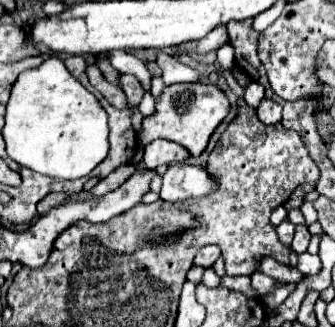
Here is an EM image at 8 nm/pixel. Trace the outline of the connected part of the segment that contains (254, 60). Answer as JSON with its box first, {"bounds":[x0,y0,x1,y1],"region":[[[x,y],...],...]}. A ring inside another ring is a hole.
{"bounds":[228,18,280,102],"region":[[[248,18],[244,22],[228,22],[228,34],[230,34],[230,44],[236,50],[236,66],[248,64],[250,66],[250,76],[260,82],[266,88],[266,98],[272,98],[276,102],[280,102],[280,98],[270,90],[268,78],[266,78],[266,70],[258,58],[258,32],[252,26],[254,18]]]}

